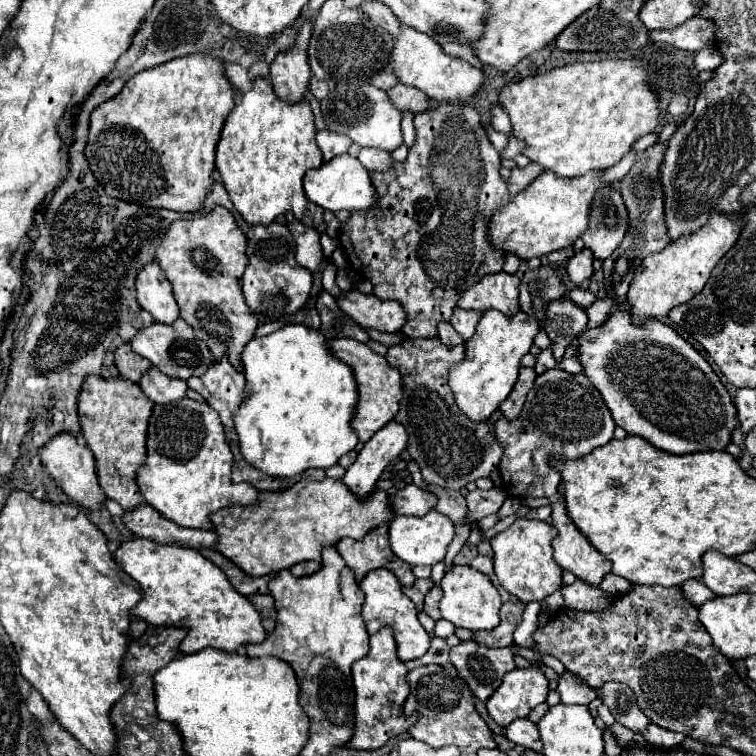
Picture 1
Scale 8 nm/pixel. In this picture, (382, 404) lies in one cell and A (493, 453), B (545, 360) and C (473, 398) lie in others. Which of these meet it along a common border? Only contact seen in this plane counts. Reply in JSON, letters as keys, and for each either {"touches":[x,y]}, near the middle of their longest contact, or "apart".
{"A":{"touches":[401,384]},"B":"apart","C":"apart"}

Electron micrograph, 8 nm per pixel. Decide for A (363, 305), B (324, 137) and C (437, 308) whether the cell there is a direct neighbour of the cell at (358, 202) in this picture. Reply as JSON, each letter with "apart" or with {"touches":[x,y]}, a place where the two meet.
{"A":"apart","B":{"touches":[335,156]},"C":{"touches":[375,195]}}

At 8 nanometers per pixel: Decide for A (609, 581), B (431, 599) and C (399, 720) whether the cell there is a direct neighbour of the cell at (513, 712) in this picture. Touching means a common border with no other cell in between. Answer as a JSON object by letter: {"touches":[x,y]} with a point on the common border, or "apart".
{"A":"apart","B":"apart","C":"apart"}

